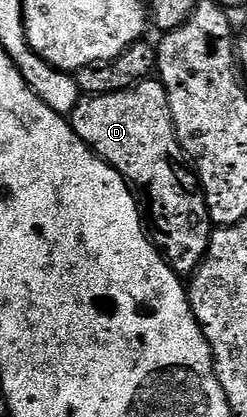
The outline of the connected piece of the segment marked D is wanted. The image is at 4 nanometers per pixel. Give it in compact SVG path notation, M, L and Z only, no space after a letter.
M161 80L142 81L133 89L112 95L79 96L68 120L74 134L89 149L107 161L135 190L146 192L150 209L154 212L152 240L158 252L175 273L193 274L206 257L212 222L201 184L182 162L184 150L178 143L170 97Z

